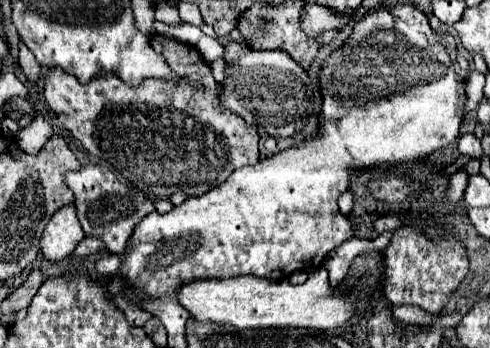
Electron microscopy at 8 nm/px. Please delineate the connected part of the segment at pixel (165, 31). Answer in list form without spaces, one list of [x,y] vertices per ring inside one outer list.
[[[180,20],[178,24],[164,24],[164,22],[158,22],[156,26],[158,34],[162,36],[168,36],[168,38],[174,38],[178,42],[184,42],[184,44],[190,44],[190,46],[196,46],[196,42],[200,40],[202,36],[202,30],[194,24],[188,24],[184,20]]]

